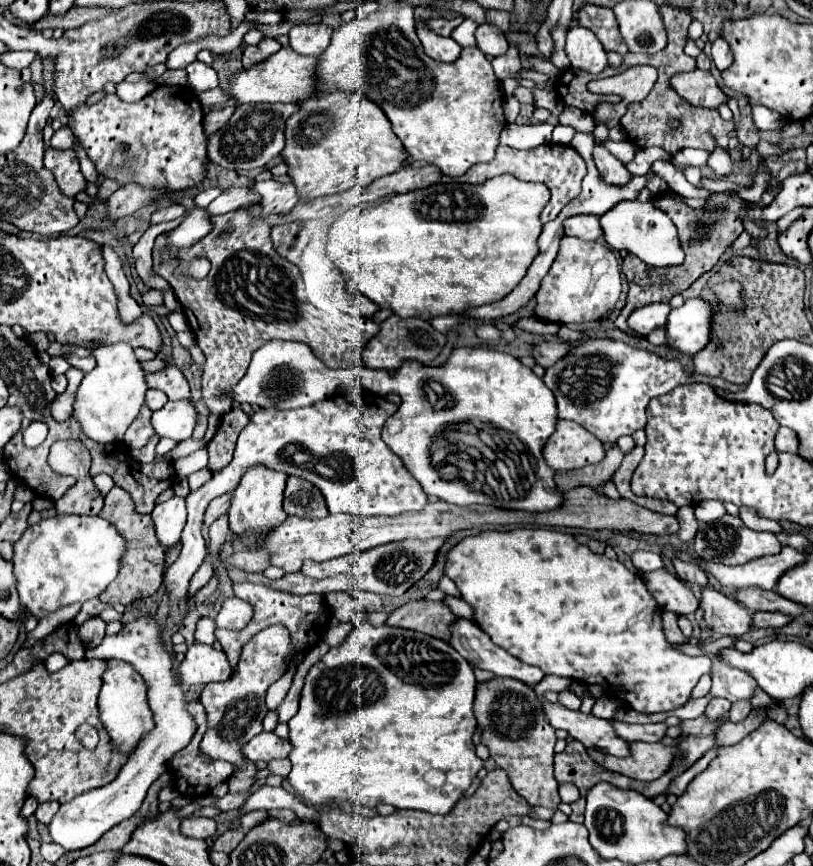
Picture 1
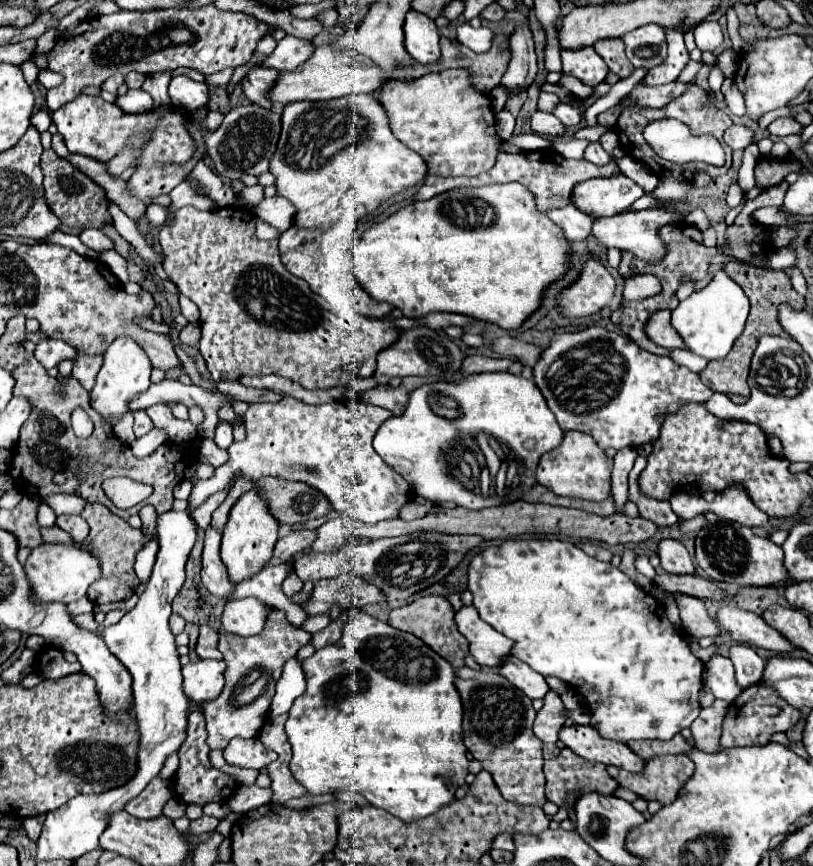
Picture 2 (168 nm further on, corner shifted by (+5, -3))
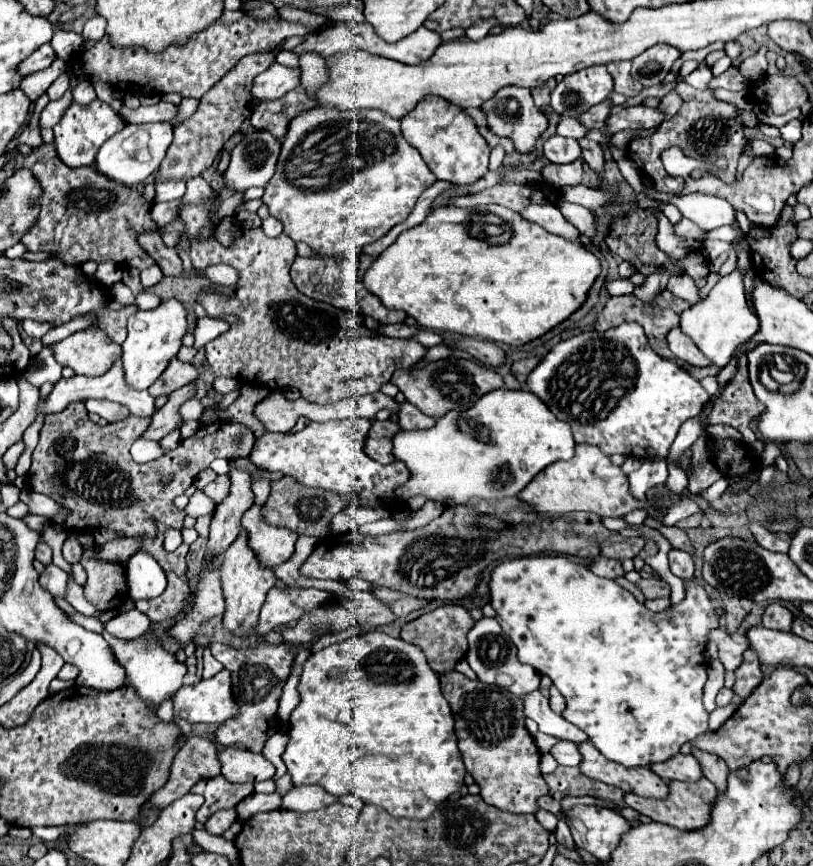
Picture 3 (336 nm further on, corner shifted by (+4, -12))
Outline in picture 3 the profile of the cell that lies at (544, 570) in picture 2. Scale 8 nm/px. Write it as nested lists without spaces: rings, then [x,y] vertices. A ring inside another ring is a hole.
[[[561,555],[501,561],[489,587],[497,621],[515,643],[519,661],[551,677],[565,697],[563,719],[585,731],[609,761],[625,767],[649,767],[671,759],[683,743],[691,743],[707,731],[709,715],[703,709],[703,687],[709,665],[705,647],[709,633],[719,629],[719,615],[699,579],[685,581],[685,599],[659,613],[649,611],[613,579],[597,577],[585,565]]]

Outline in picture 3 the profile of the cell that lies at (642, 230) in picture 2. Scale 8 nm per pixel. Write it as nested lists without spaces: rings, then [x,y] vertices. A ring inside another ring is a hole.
[[[683,219],[679,225],[675,225],[675,233],[681,239],[701,239],[705,235],[705,229],[701,229],[699,225],[695,225],[689,219]]]

